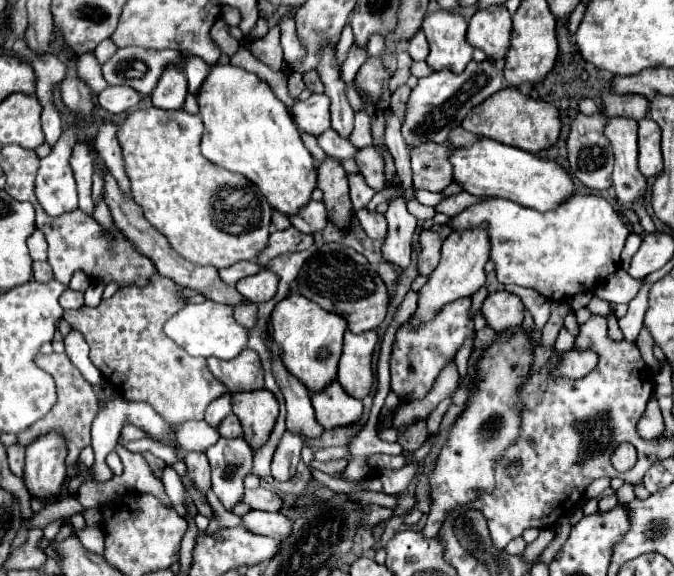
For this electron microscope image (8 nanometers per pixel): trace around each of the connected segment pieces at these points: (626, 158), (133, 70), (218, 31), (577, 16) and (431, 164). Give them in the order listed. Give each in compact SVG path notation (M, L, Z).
M612 117L606 123L606 137L614 149L614 189L618 201L644 199L646 179L638 171L636 121L630 117Z
M124 47L102 65L102 75L108 85L128 85L138 93L148 95L156 87L166 63L182 67L182 53L172 49L152 51L142 47Z
M220 17L212 27L212 39L222 47L222 53L232 55L238 51L238 41L228 33L228 29L228 23L224 21L224 17Z
M580 1L570 16L568 28L572 36L576 32L576 29L578 29L578 25L582 20L585 9L586 9L585 4L582 1Z
M424 143L412 151L412 173L414 173L414 187L426 189L426 191L442 191L452 183L452 165L448 161L448 147Z

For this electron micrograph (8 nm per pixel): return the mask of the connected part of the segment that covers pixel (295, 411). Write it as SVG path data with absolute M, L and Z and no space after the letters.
M272 353L272 371L274 371L274 377L286 399L286 411L288 411L286 429L290 433L300 433L300 437L304 437L304 439L320 437L324 429L322 429L322 425L318 425L318 421L314 417L310 391L306 387L302 387L302 383L294 375L290 375L286 371L280 357L274 353Z

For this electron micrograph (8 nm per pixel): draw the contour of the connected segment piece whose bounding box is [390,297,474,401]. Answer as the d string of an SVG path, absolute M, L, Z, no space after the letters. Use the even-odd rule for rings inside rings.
M470 297L446 305L446 309L442 309L442 313L436 319L424 323L418 331L412 329L410 325L402 325L398 329L398 341L394 341L392 359L390 359L392 391L396 391L398 397L406 397L408 393L412 401L422 399L430 391L442 367L450 359L454 359L462 341L472 333L474 333L474 321L470 319Z

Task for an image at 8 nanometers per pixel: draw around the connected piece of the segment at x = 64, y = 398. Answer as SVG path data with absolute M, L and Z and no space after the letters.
M38 353L38 357L34 359L46 373L50 373L56 381L56 393L58 393L58 401L56 405L50 409L50 413L42 419L42 421L36 421L34 425L30 425L30 429L18 433L18 441L22 445L30 445L38 435L54 429L54 431L62 431L64 437L66 437L66 443L68 443L68 457L66 457L66 463L76 463L80 451L84 447L90 445L90 427L92 427L92 421L94 417L98 415L98 399L102 399L102 389L100 387L94 387L90 385L82 375L80 371L72 365L72 361L68 359L66 353L50 353L50 355L42 355Z

